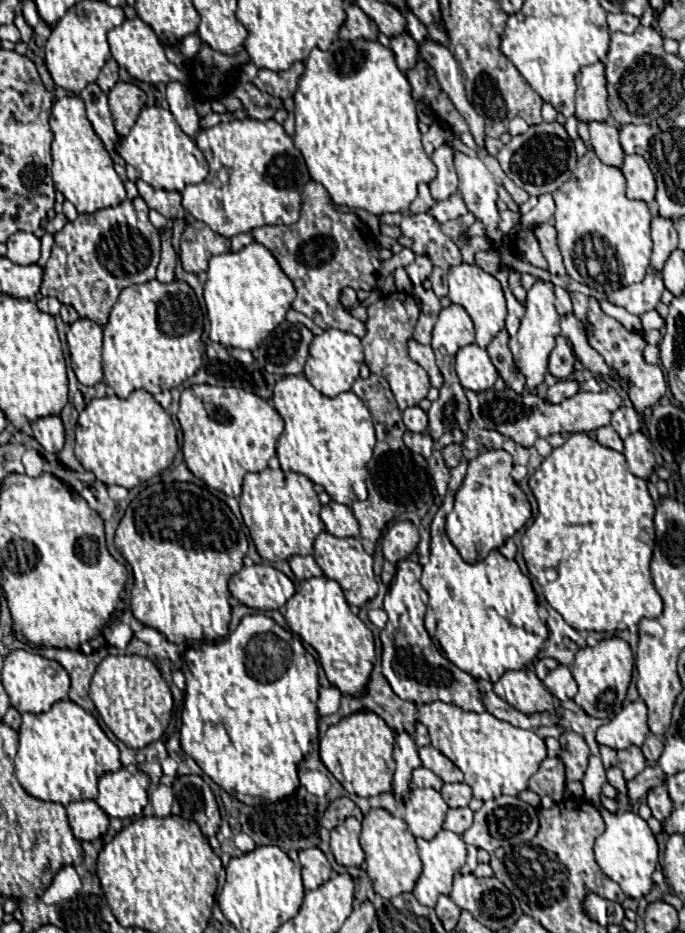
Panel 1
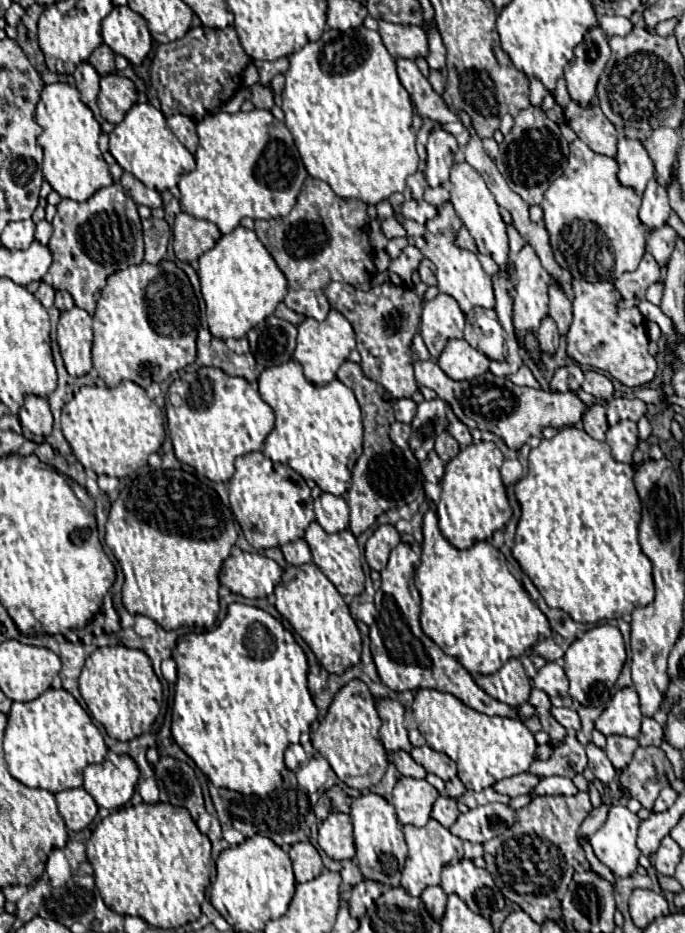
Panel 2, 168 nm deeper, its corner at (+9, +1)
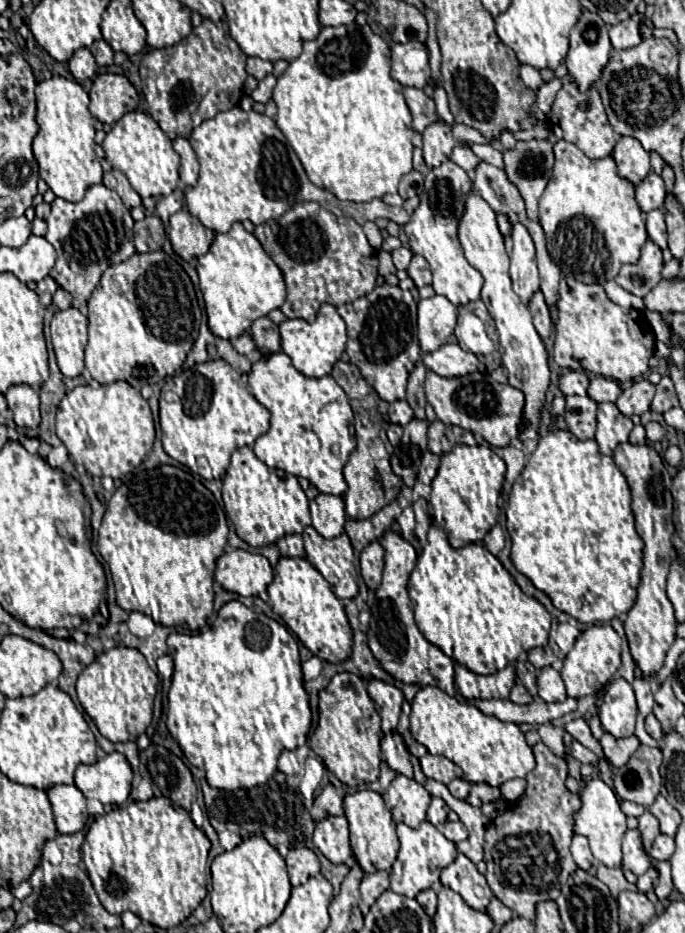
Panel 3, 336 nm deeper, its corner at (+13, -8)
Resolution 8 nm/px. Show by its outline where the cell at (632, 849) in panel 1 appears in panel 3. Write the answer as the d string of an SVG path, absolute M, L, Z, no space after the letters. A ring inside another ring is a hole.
M601 778L589 780L579 792L579 798L581 798L581 808L573 814L575 834L583 834L589 840L591 852L599 862L603 862L605 866L621 866L621 840L623 832L627 832L627 824L625 824L625 814L619 808L619 798Z

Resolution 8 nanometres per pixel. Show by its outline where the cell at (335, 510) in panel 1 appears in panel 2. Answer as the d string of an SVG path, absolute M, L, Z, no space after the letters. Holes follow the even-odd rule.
M323 493L315 501L315 517L327 533L339 533L349 527L349 507L345 499L331 493Z

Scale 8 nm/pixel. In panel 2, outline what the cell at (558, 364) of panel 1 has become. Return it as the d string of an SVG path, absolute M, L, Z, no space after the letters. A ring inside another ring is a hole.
M551 317L543 319L539 331L537 331L537 341L539 341L539 349L541 353L545 355L555 355L557 349L559 349L559 333L557 333L557 327L553 323Z

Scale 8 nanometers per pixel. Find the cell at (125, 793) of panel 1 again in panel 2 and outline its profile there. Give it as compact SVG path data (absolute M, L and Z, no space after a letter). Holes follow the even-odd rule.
M121 755L115 761L105 759L99 765L87 765L83 779L83 789L95 799L95 803L113 811L133 797L139 769L131 757Z

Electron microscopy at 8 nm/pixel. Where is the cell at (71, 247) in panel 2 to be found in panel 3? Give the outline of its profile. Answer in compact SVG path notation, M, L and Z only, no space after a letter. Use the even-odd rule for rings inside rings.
M93 184L87 188L81 202L67 202L63 198L55 198L51 214L47 216L49 230L45 238L57 250L57 262L51 270L51 278L55 278L61 288L73 294L73 306L77 308L87 304L105 268L125 260L119 258L119 238L115 234L111 214L107 212L107 200L111 196L113 192L109 188L105 188L103 184Z

